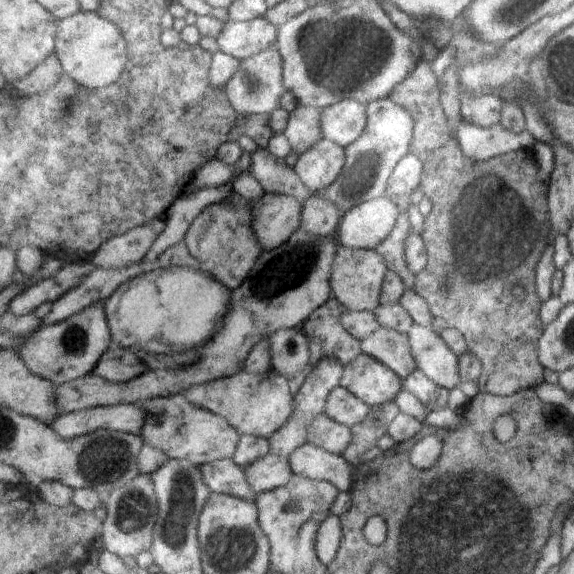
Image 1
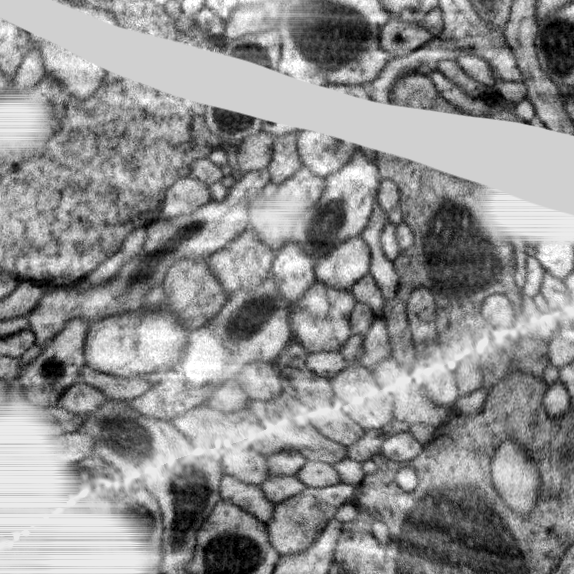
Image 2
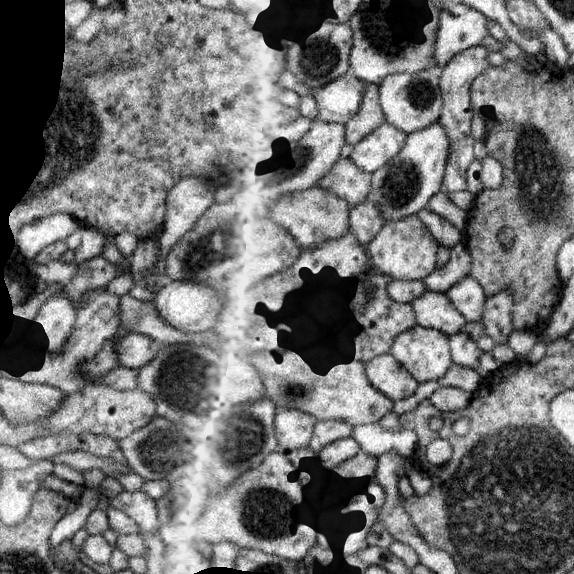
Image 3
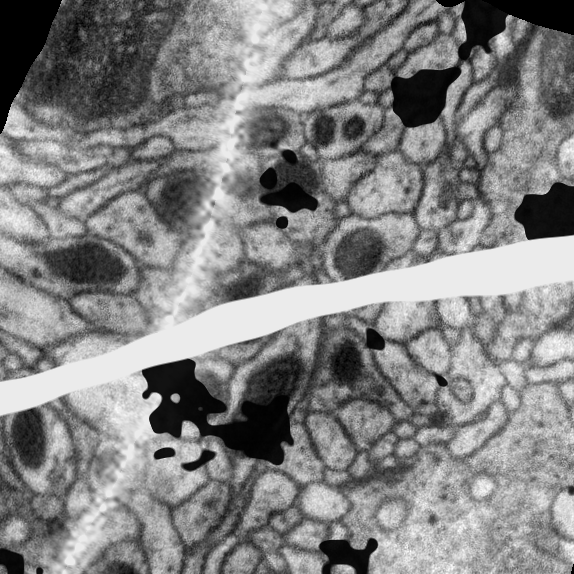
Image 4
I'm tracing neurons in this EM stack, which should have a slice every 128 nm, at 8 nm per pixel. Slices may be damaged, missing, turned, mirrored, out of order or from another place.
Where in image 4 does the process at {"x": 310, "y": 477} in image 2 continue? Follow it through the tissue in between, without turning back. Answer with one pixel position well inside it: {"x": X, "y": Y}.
{"x": 326, "y": 504}

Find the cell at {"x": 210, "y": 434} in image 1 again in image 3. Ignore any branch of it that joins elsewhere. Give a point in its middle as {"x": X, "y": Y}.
{"x": 194, "y": 389}

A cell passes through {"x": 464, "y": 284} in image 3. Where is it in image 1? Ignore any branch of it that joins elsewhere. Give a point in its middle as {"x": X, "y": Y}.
{"x": 435, "y": 358}

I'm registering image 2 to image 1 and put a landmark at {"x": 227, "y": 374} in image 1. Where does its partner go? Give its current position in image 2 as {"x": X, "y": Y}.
{"x": 206, "y": 408}

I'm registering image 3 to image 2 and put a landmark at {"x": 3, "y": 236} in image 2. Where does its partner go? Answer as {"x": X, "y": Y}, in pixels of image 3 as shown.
{"x": 83, "y": 196}

